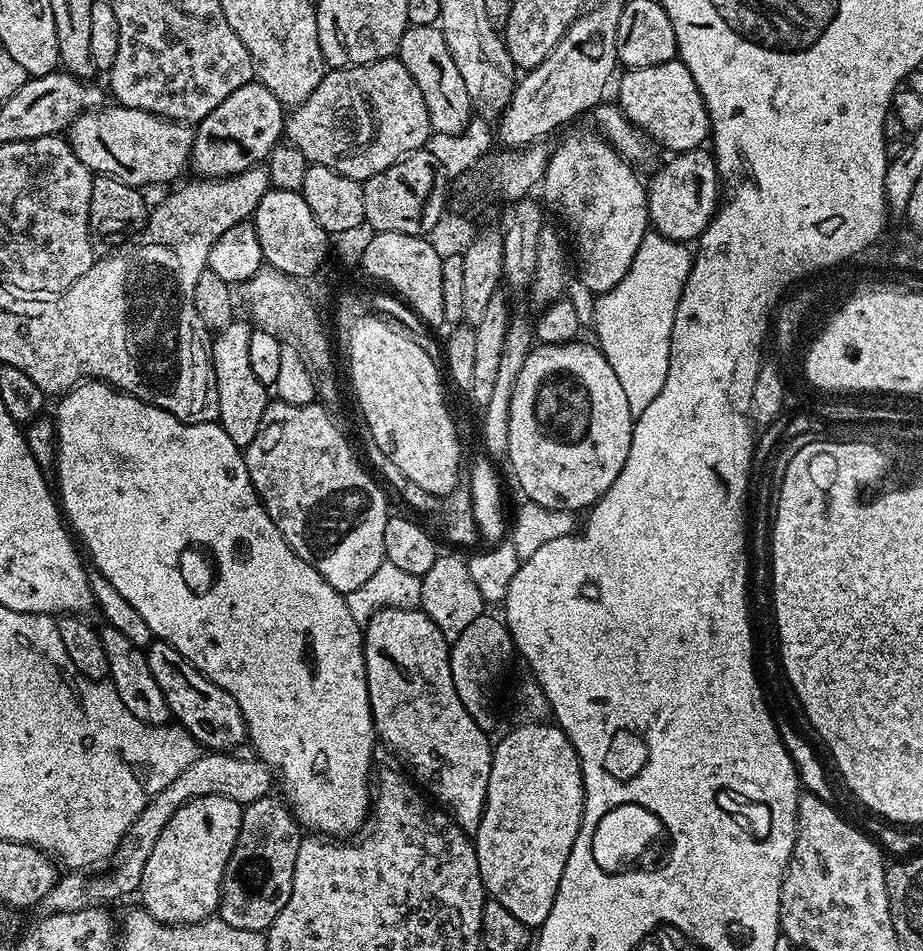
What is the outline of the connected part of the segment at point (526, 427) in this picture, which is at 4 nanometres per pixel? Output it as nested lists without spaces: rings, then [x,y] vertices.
[[[573,342],[571,344],[545,344],[543,346],[533,347],[525,359],[521,373],[518,374],[517,385],[514,386],[514,394],[510,402],[509,422],[510,438],[509,448],[506,453],[506,459],[512,463],[512,472],[516,475],[516,480],[520,483],[520,488],[525,493],[527,499],[533,500],[538,506],[553,508],[559,512],[579,513],[579,508],[583,510],[591,509],[592,505],[604,495],[604,491],[612,485],[614,478],[622,470],[626,458],[630,454],[630,442],[632,441],[632,426],[634,417],[630,410],[630,405],[626,403],[626,394],[622,390],[625,381],[618,379],[614,370],[610,370],[610,362],[600,351],[599,347],[588,344]]]

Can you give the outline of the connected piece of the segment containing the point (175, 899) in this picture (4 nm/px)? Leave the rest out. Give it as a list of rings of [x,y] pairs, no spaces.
[[[195,796],[185,802],[154,842],[142,882],[139,903],[163,924],[193,924],[207,920],[219,909],[220,887],[226,862],[236,845],[244,813],[242,805],[228,796]]]

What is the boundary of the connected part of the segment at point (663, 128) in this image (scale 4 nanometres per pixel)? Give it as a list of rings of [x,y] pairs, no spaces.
[[[677,58],[670,62],[662,62],[658,66],[633,68],[623,74],[625,76],[620,80],[618,107],[632,119],[633,125],[641,124],[641,129],[651,133],[665,149],[673,148],[672,152],[676,154],[699,149],[704,144],[703,140],[709,139],[713,121],[709,115],[708,103],[683,60]]]

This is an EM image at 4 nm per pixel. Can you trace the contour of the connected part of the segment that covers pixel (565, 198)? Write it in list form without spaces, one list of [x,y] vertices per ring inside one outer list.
[[[603,142],[555,151],[544,172],[542,189],[560,207],[576,239],[582,282],[594,294],[609,292],[626,278],[644,233],[649,231],[648,193],[645,181],[639,178],[637,169]]]

